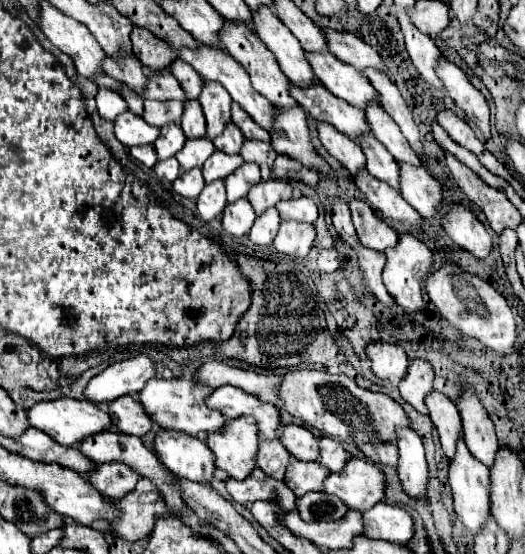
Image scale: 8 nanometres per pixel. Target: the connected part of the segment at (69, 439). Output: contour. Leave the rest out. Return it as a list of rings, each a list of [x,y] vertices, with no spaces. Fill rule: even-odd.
[[[60,397],[56,401],[42,401],[36,403],[30,411],[28,411],[28,423],[34,429],[40,429],[44,433],[48,433],[54,441],[58,441],[60,445],[72,447],[76,443],[80,443],[84,437],[92,435],[92,433],[100,433],[110,425],[110,415],[106,411],[100,411],[94,403],[88,401],[80,401],[80,399],[68,399],[68,397]]]

